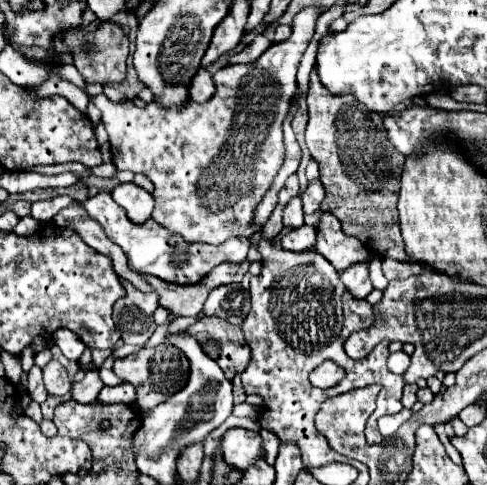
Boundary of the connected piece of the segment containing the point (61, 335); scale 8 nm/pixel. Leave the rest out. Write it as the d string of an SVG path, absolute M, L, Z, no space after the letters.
M57 329L55 335L53 335L53 341L69 361L79 361L81 353L85 349L81 339L77 339L77 335L69 333L67 329Z

